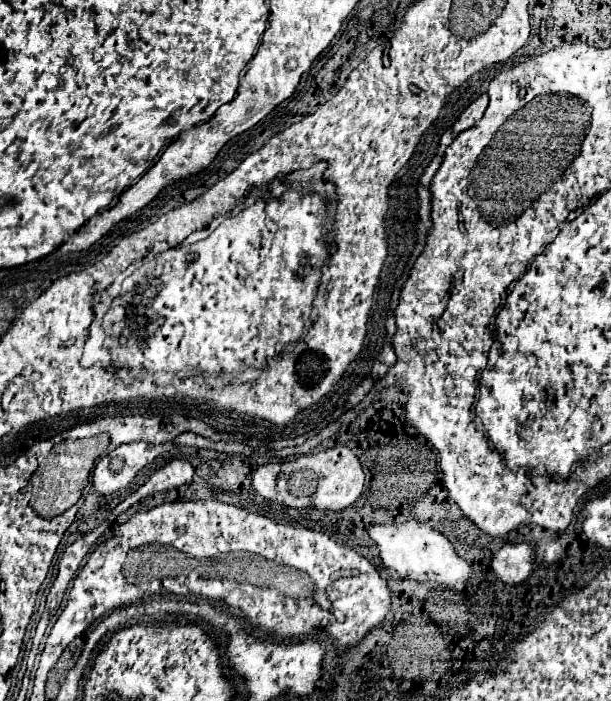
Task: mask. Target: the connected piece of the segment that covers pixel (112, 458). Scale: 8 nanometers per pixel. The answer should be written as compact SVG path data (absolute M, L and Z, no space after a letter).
M131 442L103 456L93 470L93 490L107 496L125 488L139 470L157 458L157 450L145 442Z

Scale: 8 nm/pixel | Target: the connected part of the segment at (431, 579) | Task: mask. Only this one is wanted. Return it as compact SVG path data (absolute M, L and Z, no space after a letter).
M407 522L401 526L395 524L373 524L369 526L369 536L377 542L381 552L381 562L385 568L395 570L401 578L423 582L423 584L443 584L449 588L467 586L473 578L477 578L479 570L469 564L469 560L455 554L451 542L435 532L433 528L419 524L419 522Z

